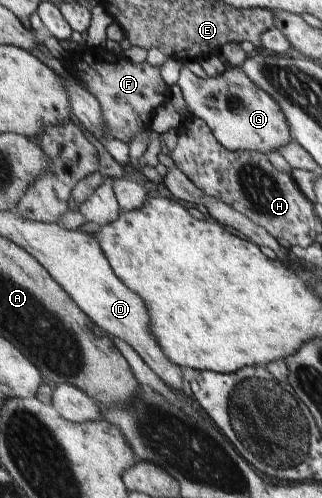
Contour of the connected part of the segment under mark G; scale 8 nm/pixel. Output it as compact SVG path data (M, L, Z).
M180 61L182 67L178 85L185 96L191 116L204 119L226 149L270 153L278 152L282 145L294 142L280 105L266 91L254 85L246 77L246 73L238 68L228 68L220 76L210 73L208 78L202 79L186 65L187 62Z

